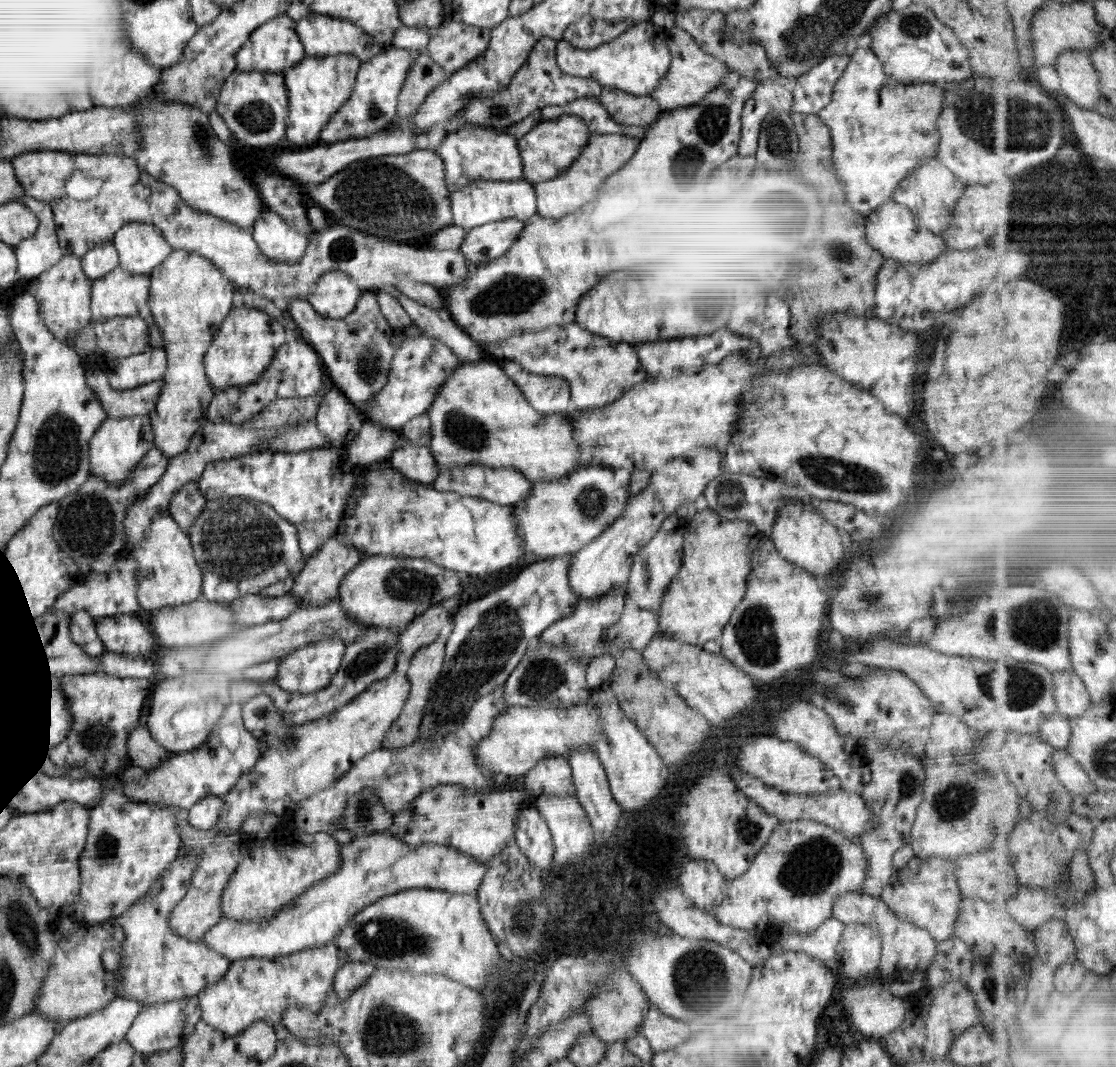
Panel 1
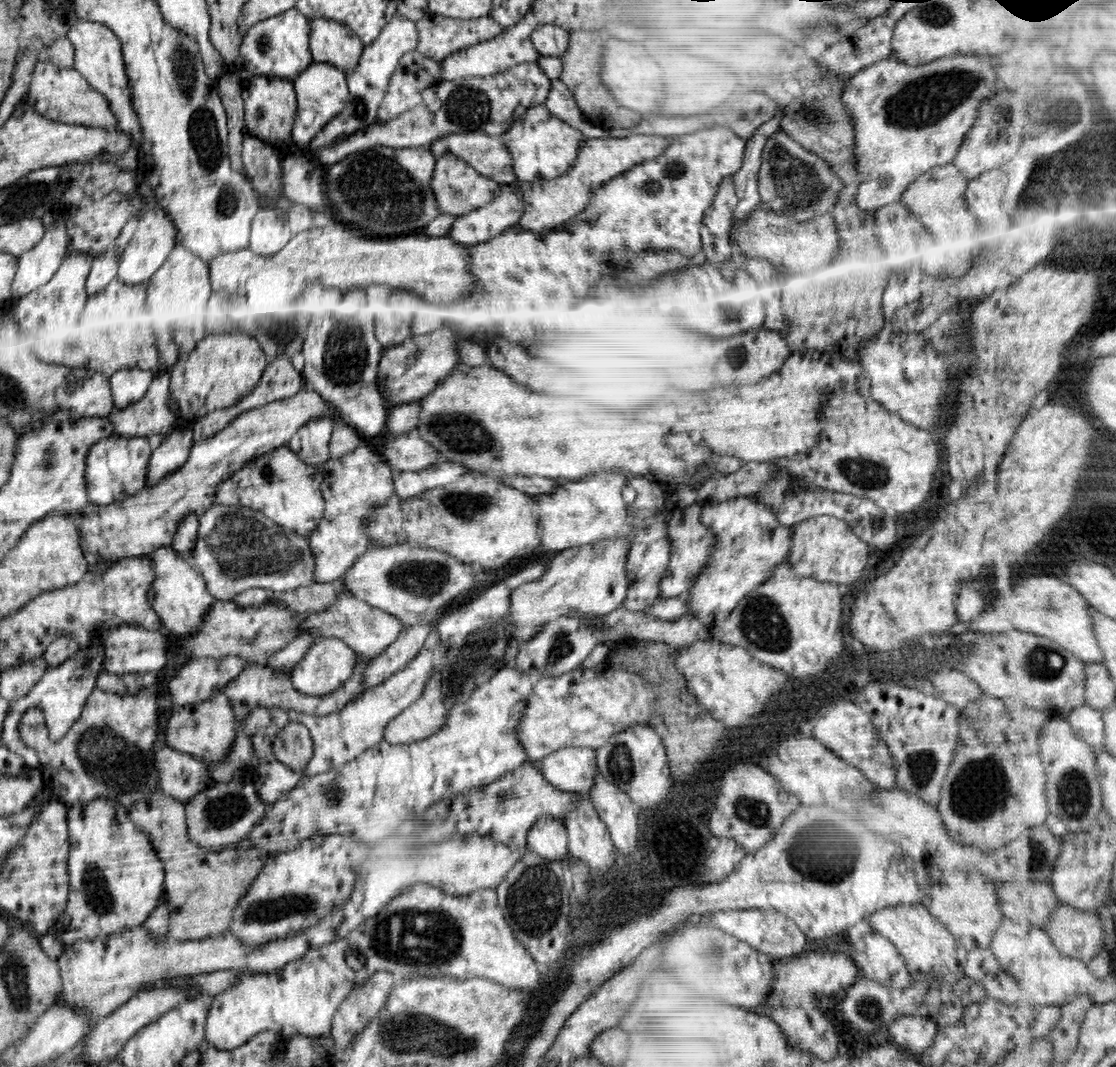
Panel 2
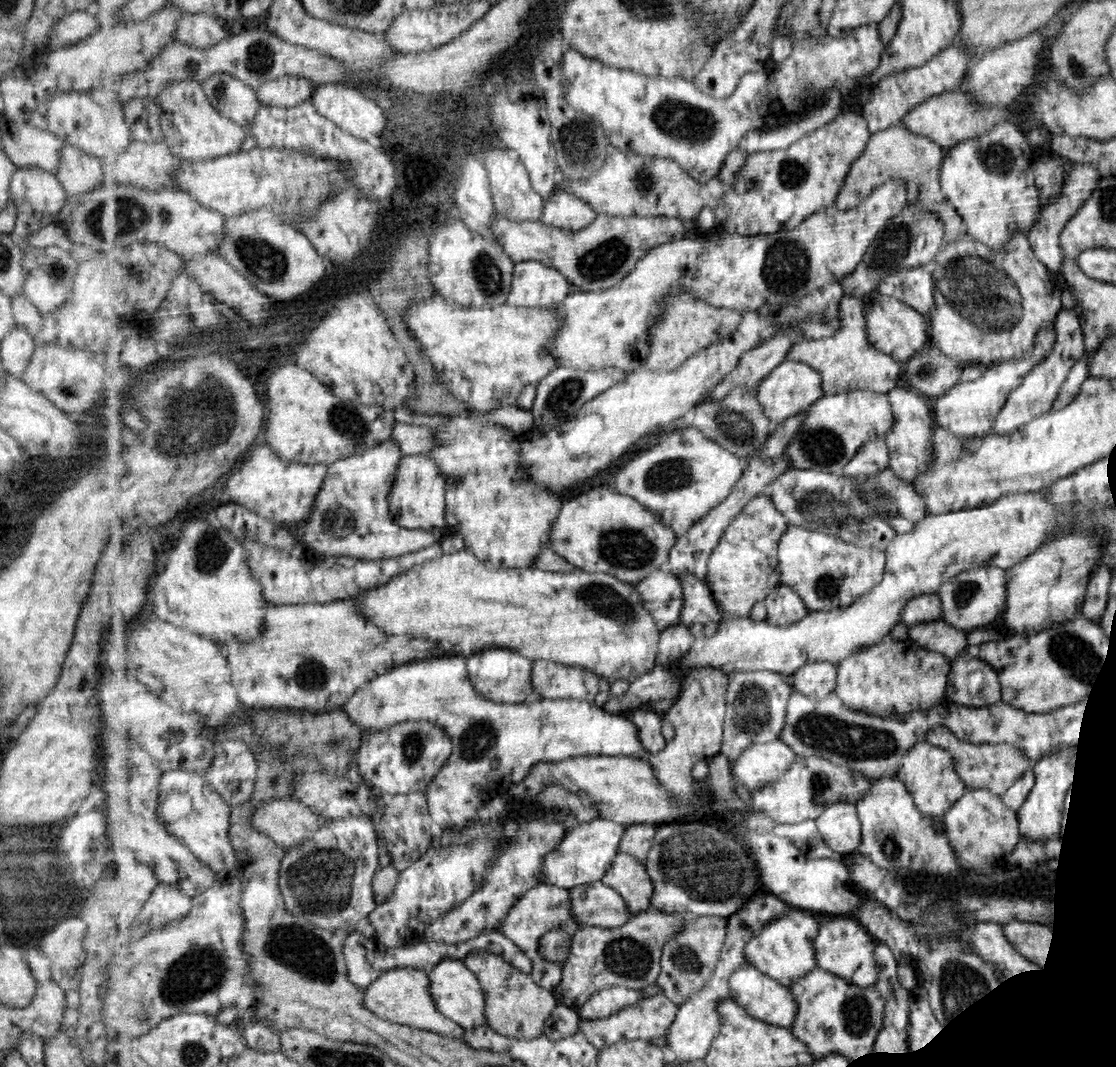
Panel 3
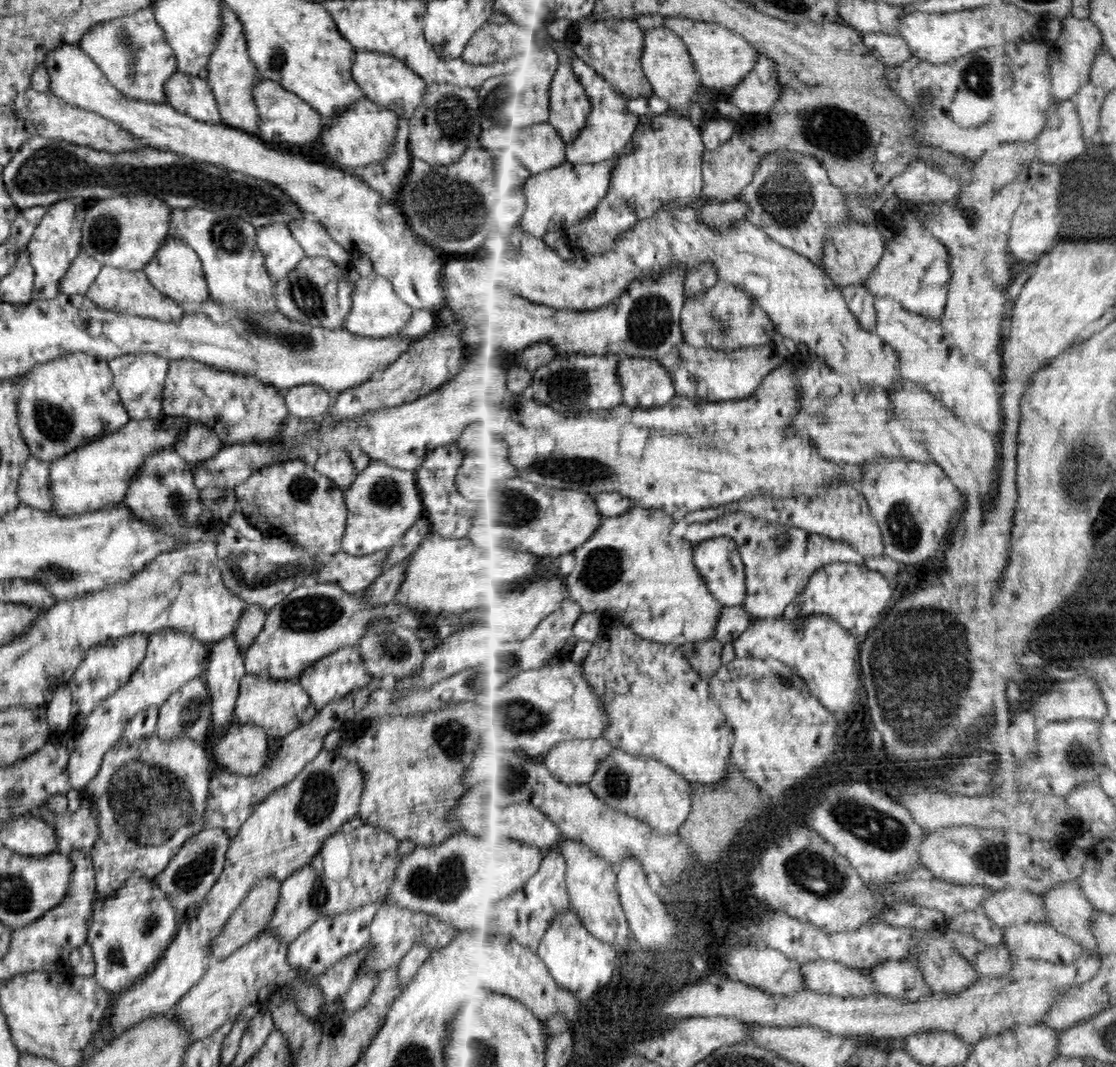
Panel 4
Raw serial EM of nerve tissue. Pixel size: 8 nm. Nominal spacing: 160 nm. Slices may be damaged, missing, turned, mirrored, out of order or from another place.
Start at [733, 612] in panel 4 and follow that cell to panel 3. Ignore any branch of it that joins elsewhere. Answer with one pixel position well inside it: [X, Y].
[410, 439]

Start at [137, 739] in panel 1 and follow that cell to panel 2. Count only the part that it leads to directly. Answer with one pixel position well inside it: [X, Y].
[182, 776]

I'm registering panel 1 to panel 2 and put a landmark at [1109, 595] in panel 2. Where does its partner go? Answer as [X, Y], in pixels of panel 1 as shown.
[1105, 618]

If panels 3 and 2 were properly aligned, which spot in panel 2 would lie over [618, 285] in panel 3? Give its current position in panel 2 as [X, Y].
[499, 769]

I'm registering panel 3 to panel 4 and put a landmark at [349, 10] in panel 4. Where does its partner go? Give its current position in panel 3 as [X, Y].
[780, 1056]

